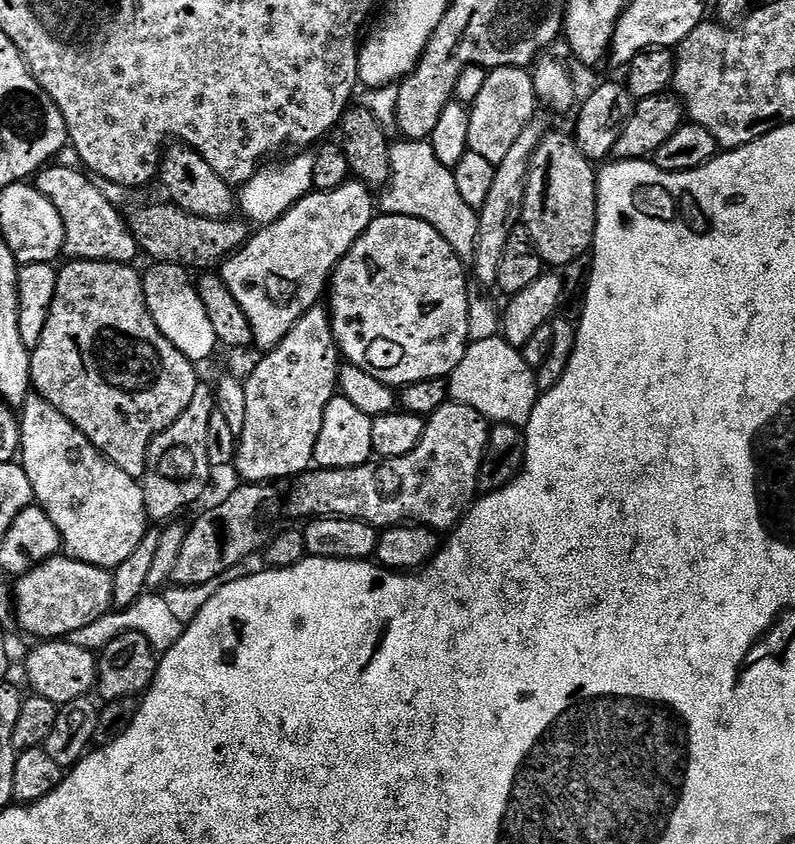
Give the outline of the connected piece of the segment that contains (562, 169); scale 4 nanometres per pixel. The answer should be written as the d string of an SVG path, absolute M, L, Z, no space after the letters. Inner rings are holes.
M549 131L534 150L528 167L528 181L524 191L524 214L522 226L530 234L532 245L545 265L552 270L562 270L574 258L582 258L592 251L596 237L596 178L593 161L586 159L578 150L575 139L564 132Z

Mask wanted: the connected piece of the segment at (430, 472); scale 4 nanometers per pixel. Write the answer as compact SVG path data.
M446 403L427 417L422 438L410 454L353 468L309 470L295 477L288 492L288 512L303 518L345 516L366 522L377 530L411 522L447 534L478 499L480 467L489 431L489 421L478 410Z

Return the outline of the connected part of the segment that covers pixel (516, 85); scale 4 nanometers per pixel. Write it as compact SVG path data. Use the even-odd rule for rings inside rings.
M494 68L489 71L482 94L470 105L468 146L474 154L482 154L491 164L497 165L518 142L518 134L526 130L531 120L537 119L538 97L532 74L528 68Z

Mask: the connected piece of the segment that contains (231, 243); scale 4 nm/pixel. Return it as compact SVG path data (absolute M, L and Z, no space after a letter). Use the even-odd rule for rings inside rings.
M171 202L163 203L144 204L126 216L128 228L132 231L132 237L136 239L137 249L143 255L145 252L150 258L149 261L177 264L189 270L216 270L250 239L249 225L243 219L233 218L226 221L198 218Z

